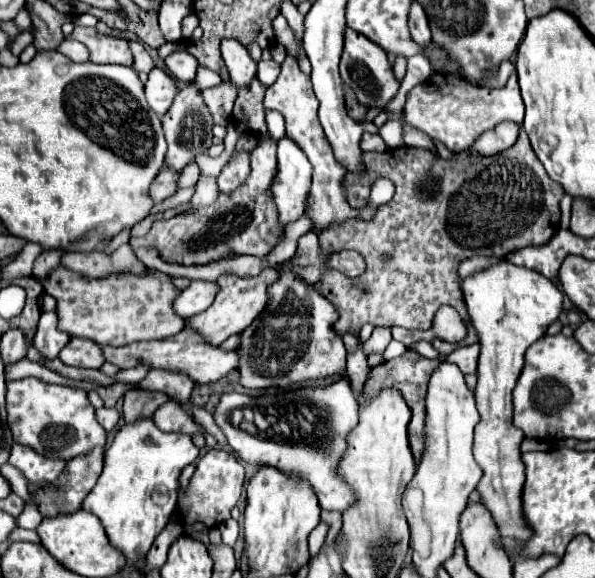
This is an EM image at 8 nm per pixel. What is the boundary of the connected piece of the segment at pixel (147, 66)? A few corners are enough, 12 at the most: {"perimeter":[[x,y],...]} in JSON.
{"perimeter":[[129,41],[133,53],[133,69],[149,73],[153,59],[147,55],[143,45]]}

